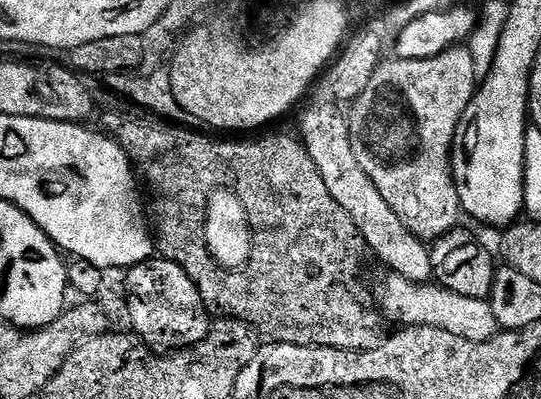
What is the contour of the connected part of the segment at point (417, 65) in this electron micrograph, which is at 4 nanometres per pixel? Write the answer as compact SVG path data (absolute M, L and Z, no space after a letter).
M456 46L424 60L384 59L369 86L350 105L351 145L357 162L361 162L361 170L373 178L373 186L381 190L381 198L393 206L397 218L424 242L438 240L460 223L459 195L451 173L451 147L459 117L465 114L476 91L477 77L470 47Z

